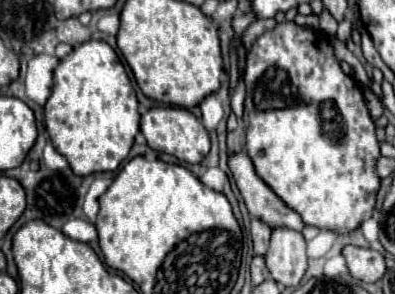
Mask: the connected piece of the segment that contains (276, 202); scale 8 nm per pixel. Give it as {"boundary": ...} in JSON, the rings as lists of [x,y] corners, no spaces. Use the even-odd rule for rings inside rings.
{"boundary":[[[238,153],[228,159],[230,171],[234,173],[236,185],[246,201],[246,207],[252,217],[264,219],[268,227],[288,227],[292,231],[302,231],[304,223],[298,213],[288,209],[274,191],[256,175],[254,165],[248,155]]]}

